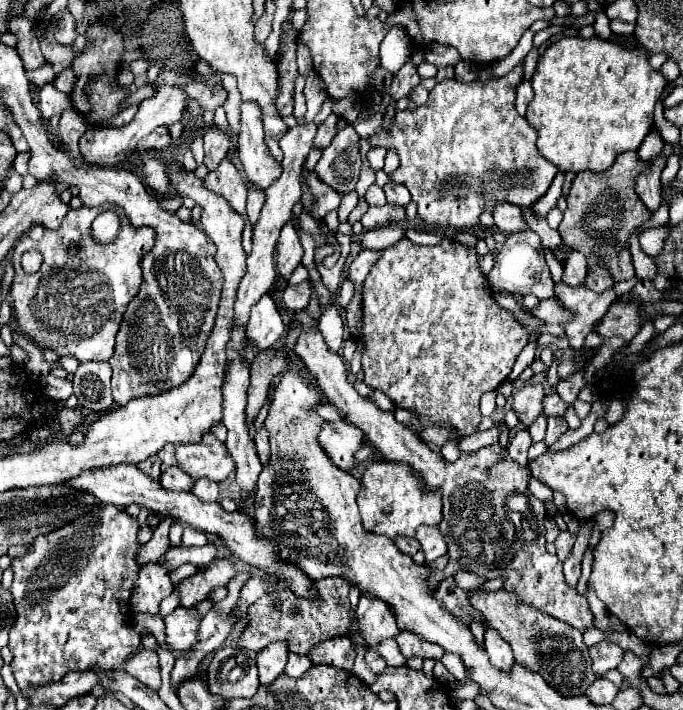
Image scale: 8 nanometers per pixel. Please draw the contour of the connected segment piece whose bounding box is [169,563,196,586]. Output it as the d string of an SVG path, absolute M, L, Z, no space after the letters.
M185 563L181 565L176 570L169 573L171 582L174 586L177 586L181 580L193 575L196 572L196 567L191 563Z

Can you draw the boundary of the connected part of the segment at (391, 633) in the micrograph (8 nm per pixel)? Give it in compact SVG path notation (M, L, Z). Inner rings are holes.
M359 596L357 620L369 648L375 648L377 642L383 638L395 638L399 634L393 612L389 612L389 606L381 604L381 600L369 600L369 596Z

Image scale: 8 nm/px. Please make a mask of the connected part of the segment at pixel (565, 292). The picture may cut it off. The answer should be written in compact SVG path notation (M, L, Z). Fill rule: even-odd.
M557 284L555 288L559 300L563 306L575 312L575 320L565 324L567 340L571 348L581 348L583 338L593 330L593 324L607 312L607 308L615 302L615 290L611 288L609 292L589 292L589 288L581 286L567 286L567 284Z

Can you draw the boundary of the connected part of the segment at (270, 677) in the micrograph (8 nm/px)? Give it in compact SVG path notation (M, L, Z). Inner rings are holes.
M273 642L269 648L263 648L257 652L257 666L259 666L259 682L271 684L277 676L283 674L287 664L287 644L285 642Z

